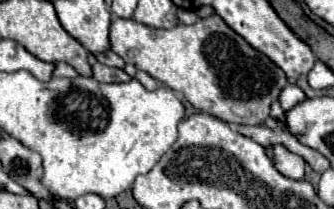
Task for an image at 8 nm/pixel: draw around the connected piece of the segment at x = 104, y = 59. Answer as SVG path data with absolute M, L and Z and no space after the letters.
M107 50L107 52L103 52L103 54L93 54L95 58L97 58L97 62L101 62L101 64L105 64L105 66L117 66L117 68L123 68L123 60L115 54L115 52L111 52L111 50Z

